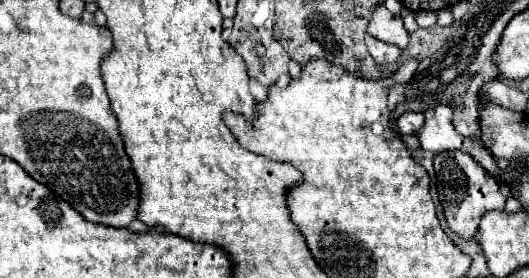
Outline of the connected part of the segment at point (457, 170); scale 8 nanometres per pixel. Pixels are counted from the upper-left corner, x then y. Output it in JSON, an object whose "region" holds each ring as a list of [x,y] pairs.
{"region":[[[463,151],[441,153],[435,157],[435,173],[437,173],[437,191],[443,207],[445,221],[453,233],[463,239],[475,239],[481,217],[491,209],[503,209],[505,197],[499,191],[499,183],[487,169],[479,163],[473,163],[473,157]]]}

